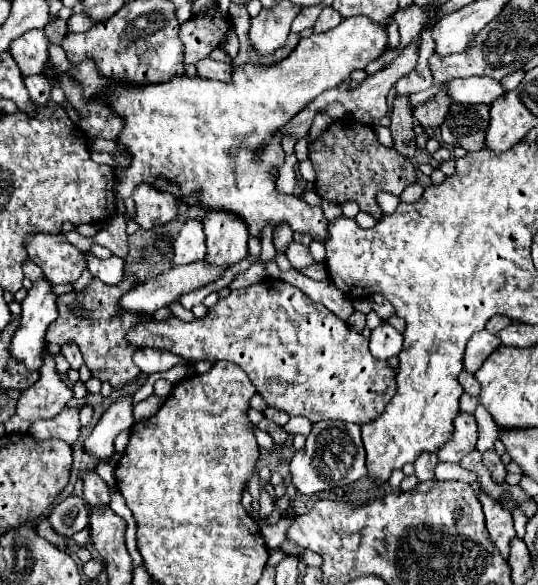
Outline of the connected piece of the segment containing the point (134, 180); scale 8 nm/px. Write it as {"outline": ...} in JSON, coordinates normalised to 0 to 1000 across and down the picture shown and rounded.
{"outline":[[[656,27],[656,31],[641,31],[630,44],[623,44],[619,51],[604,55],[604,58],[578,58],[574,65],[559,65],[559,72],[552,75],[552,82],[545,85],[545,92],[537,92],[537,99],[530,99],[526,106],[515,106],[515,109],[504,109],[504,113],[478,113],[478,109],[452,109],[452,113],[441,113],[433,116],[429,123],[429,140],[407,140],[407,137],[388,137],[388,133],[374,133],[374,130],[322,130],[318,140],[299,140],[299,144],[266,144],[266,147],[255,147],[255,144],[240,144],[240,140],[225,140],[225,137],[214,137],[214,133],[199,133],[184,123],[184,116],[177,113],[173,103],[154,103],[151,109],[132,109],[121,96],[121,85],[113,79],[102,79],[102,75],[91,75],[91,113],[99,116],[99,140],[106,144],[110,130],[117,126],[128,126],[136,133],[136,140],[143,140],[151,150],[154,150],[154,168],[158,171],[173,171],[180,164],[195,164],[199,171],[199,181],[210,188],[210,195],[217,195],[225,205],[229,205],[229,222],[221,226],[221,243],[243,256],[247,270],[251,270],[251,280],[243,280],[243,287],[214,289],[214,315],[212,328],[219,340],[232,342],[234,337],[245,335],[251,318],[262,311],[273,311],[277,318],[292,321],[296,328],[314,328],[322,332],[325,338],[340,342],[348,335],[370,335],[370,356],[377,359],[414,359],[414,362],[429,362],[437,369],[444,369],[444,359],[448,356],[448,376],[459,383],[459,393],[463,393],[463,403],[485,410],[489,407],[489,390],[500,383],[507,393],[522,383],[533,383],[545,397],[574,397],[589,414],[600,414],[600,407],[608,403],[608,373],[600,369],[600,359],[593,352],[574,352],[567,345],[559,345],[556,338],[548,335],[537,335],[537,332],[522,332],[515,328],[511,321],[511,304],[504,297],[504,291],[519,291],[530,277],[530,260],[522,253],[522,219],[537,212],[537,205],[545,198],[552,198],[563,185],[571,185],[574,174],[582,174],[597,157],[612,154],[612,150],[623,150],[630,140],[638,140],[641,133],[649,133],[649,126],[656,120],[667,120],[667,116],[678,116],[686,106],[693,106],[697,99],[704,99],[712,92],[719,79],[719,48],[716,44],[701,44],[697,38],[686,38],[686,31],[678,27]]]}

